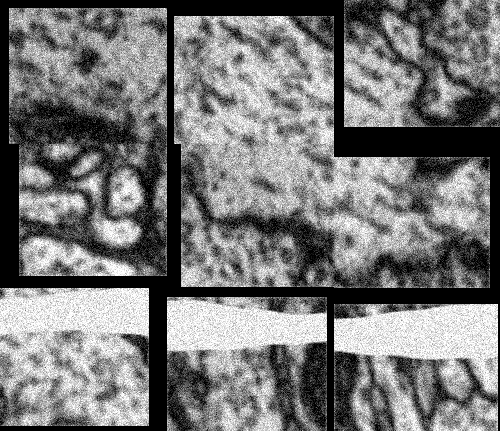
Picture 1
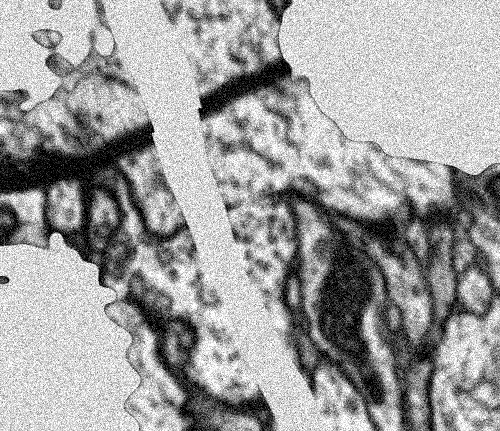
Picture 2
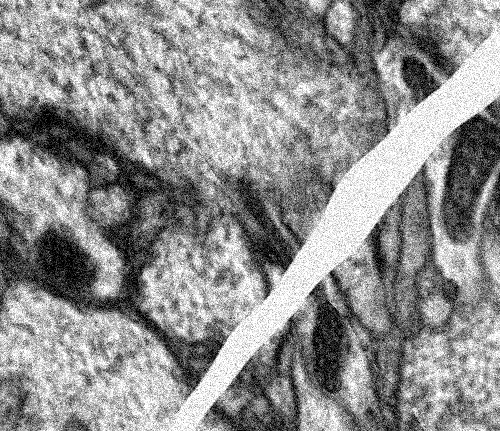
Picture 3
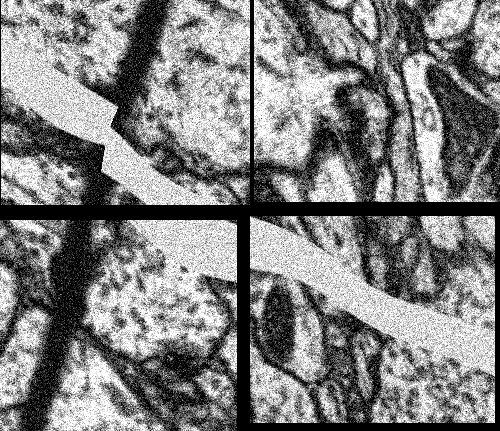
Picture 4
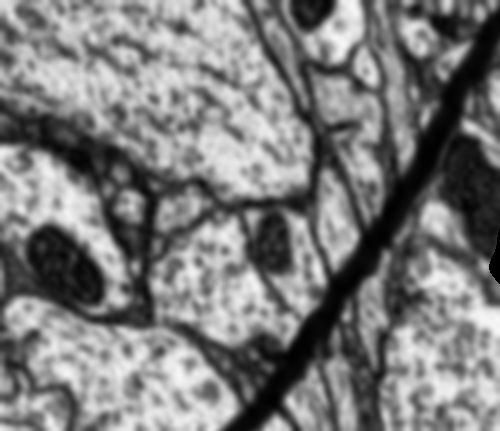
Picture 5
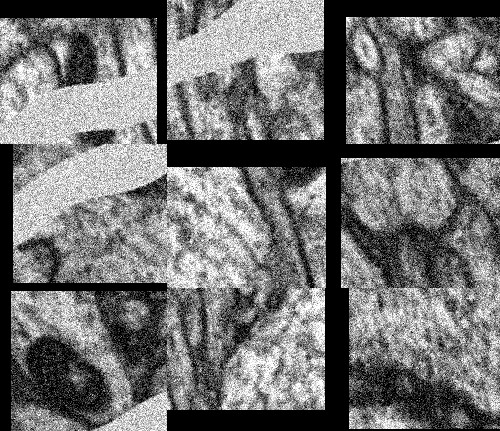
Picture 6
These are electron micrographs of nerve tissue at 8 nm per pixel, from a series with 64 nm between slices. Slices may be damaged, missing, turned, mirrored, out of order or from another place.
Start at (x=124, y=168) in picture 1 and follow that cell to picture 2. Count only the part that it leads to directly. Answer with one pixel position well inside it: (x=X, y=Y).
(x=65, y=199)

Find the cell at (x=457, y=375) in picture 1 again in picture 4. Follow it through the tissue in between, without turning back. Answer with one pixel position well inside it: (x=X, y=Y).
(x=424, y=279)

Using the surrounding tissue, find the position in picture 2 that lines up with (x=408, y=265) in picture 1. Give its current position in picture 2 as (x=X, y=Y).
(x=439, y=236)

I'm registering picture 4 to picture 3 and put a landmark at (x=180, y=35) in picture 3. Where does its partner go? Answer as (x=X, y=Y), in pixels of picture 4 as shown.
(x=190, y=24)

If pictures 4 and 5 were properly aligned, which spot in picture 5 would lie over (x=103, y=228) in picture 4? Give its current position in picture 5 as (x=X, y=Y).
(x=163, y=221)

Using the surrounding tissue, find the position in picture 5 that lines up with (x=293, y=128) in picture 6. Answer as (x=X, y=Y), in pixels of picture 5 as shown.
(x=420, y=244)

